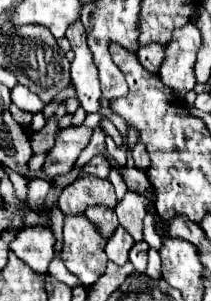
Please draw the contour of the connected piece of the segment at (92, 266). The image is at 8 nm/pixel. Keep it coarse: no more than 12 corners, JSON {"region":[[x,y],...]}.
{"region":[[64,217],[62,261],[84,285],[106,271],[104,239]]}

